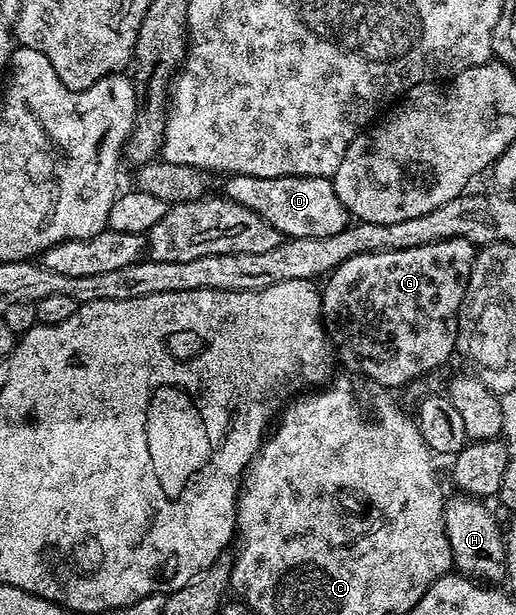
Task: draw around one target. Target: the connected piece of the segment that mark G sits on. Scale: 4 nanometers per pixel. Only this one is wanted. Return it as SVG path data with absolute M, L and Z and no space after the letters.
M441 240L435 244L425 244L416 246L408 250L392 250L391 252L377 252L376 254L360 254L348 258L348 262L341 264L336 271L331 272L325 281L326 289L321 289L322 297L322 323L326 329L326 338L330 341L331 349L336 353L336 360L342 364L347 373L355 374L359 372L362 376L367 376L370 380L375 380L378 384L383 384L386 388L398 388L401 384L410 384L417 376L422 376L425 372L430 372L433 368L438 368L450 355L454 356L457 342L458 311L461 300L464 298L465 288L468 286L469 276L472 274L473 262L475 258L475 245L469 244L467 240Z

